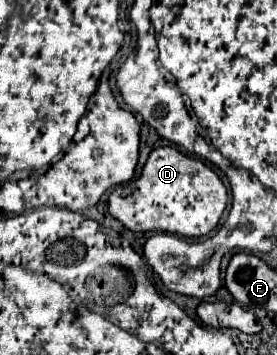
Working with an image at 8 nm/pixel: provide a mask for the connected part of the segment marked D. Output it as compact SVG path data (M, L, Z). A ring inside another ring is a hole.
M158 147L150 153L140 177L134 181L134 189L110 197L108 203L110 215L130 231L164 231L196 239L216 229L226 209L228 193L220 177L204 161L188 157L174 147Z

